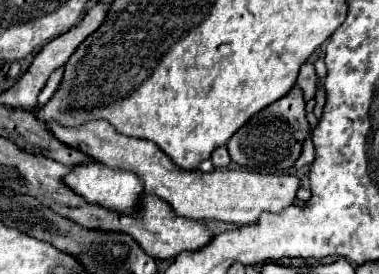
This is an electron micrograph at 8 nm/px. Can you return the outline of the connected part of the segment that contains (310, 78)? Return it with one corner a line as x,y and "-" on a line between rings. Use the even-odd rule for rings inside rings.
310,62
300,68
298,86
304,92
304,98
306,100
312,100
314,98
314,94
316,94
316,72
314,72
314,66

